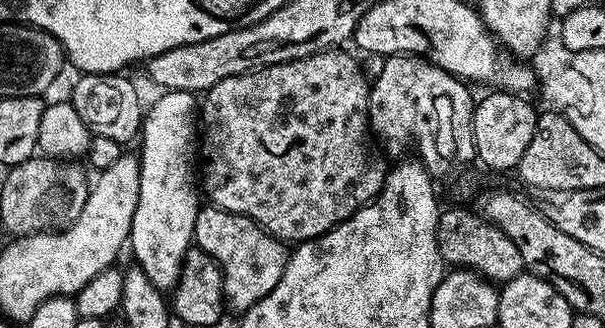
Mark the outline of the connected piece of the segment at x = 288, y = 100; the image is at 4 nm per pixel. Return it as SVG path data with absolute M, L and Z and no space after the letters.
M330 50L328 52L316 52L307 58L299 58L282 64L272 64L266 68L255 68L251 72L244 72L231 78L223 78L203 96L203 107L199 112L199 120L203 125L203 131L199 136L199 184L209 195L208 203L215 208L222 208L225 212L234 212L240 216L251 218L260 228L270 232L276 240L282 242L300 242L313 240L322 236L324 232L330 232L337 224L342 224L351 214L355 214L370 200L374 200L385 187L385 174L387 164L384 164L377 156L369 156L369 144L365 141L365 132L369 127L369 89L370 81L365 81L357 60L345 50Z

